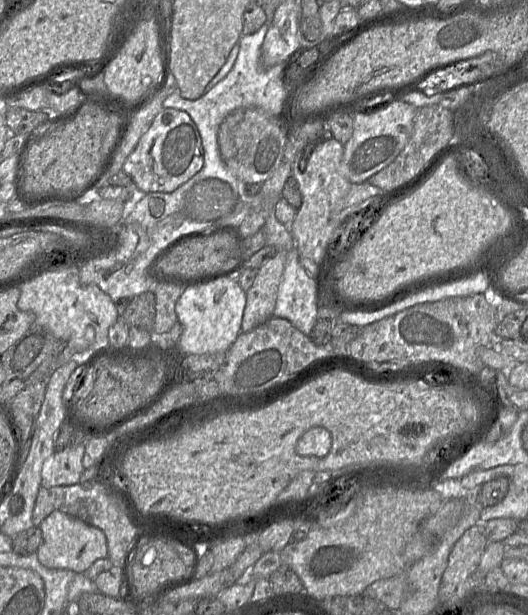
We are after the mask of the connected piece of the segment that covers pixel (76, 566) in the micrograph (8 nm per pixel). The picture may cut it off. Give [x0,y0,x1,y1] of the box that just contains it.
[36,510,108,573]

